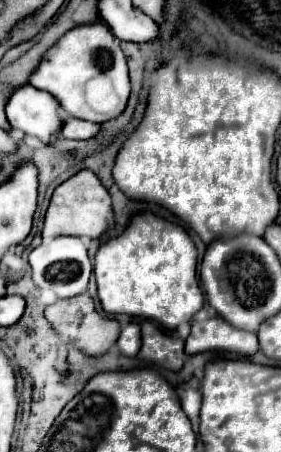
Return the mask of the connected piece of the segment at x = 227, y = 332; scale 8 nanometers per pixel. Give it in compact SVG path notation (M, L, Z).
M212 316L204 322L192 322L190 336L186 338L186 354L198 354L206 350L254 354L258 350L258 338L254 332L238 330L224 318Z

